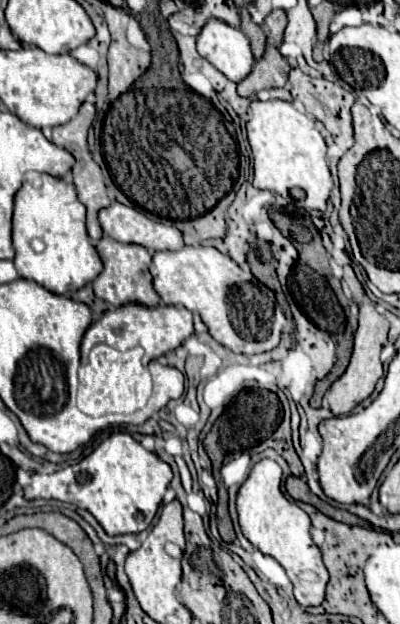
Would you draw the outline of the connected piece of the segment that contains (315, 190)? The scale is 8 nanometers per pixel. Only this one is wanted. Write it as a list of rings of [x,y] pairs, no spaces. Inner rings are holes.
[[[251,101],[247,137],[253,151],[253,187],[279,193],[281,197],[309,209],[325,211],[333,179],[327,167],[327,145],[315,123],[287,101]]]

